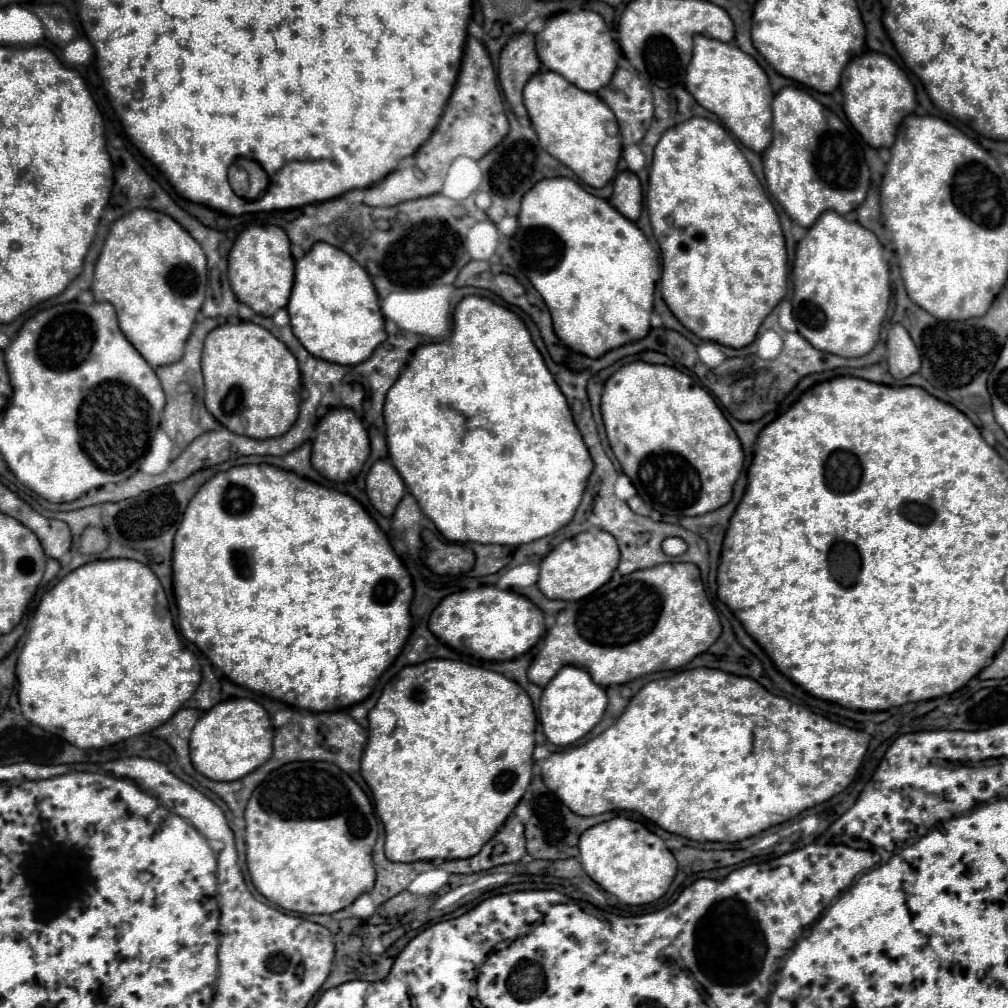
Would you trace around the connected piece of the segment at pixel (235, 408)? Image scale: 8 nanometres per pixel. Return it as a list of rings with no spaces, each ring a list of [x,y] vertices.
[[[227,322],[211,330],[203,348],[205,406],[219,424],[249,438],[285,434],[299,414],[301,374],[295,356],[267,328],[253,322]]]

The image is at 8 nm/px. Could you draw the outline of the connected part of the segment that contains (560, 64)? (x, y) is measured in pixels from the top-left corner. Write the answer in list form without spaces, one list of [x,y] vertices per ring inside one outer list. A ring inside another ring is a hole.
[[[579,10],[579,12],[561,12],[549,18],[547,26],[535,36],[537,42],[537,54],[539,60],[547,70],[553,70],[557,74],[563,74],[571,84],[579,86],[585,92],[597,92],[603,88],[619,60],[619,46],[613,40],[605,20],[591,10]]]

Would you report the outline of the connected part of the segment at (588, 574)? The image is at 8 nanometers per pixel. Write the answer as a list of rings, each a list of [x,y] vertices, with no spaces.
[[[587,530],[569,540],[563,540],[555,550],[551,550],[541,560],[541,574],[537,586],[547,598],[557,598],[567,602],[581,600],[593,594],[605,582],[609,582],[617,564],[619,564],[619,546],[615,538],[603,530]]]

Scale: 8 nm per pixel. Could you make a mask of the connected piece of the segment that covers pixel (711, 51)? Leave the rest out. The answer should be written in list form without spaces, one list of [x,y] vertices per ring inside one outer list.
[[[697,34],[693,42],[693,58],[687,68],[687,90],[693,98],[717,114],[721,122],[751,150],[763,152],[771,144],[771,98],[769,78],[757,60],[731,42],[713,40]]]

